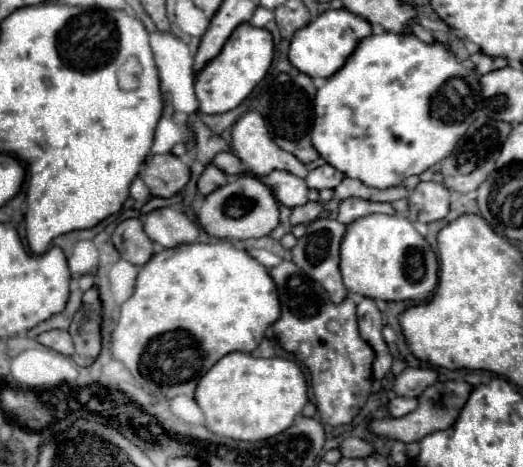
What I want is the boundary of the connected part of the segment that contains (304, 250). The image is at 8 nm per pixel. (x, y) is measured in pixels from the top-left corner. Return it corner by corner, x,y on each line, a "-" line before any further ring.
316,219
308,225
306,229
306,235
298,239
298,243
294,245
294,249
290,251
290,257
292,261
308,275
312,277
314,281
318,281
328,297
334,301
334,303
342,303
346,297
348,297
348,291
342,283
342,275
340,275
340,269
338,269
338,261
340,261
340,255
338,255
338,247
340,247
340,241
344,237
344,231
346,231
346,225
338,223
336,219

